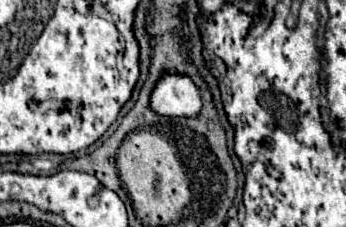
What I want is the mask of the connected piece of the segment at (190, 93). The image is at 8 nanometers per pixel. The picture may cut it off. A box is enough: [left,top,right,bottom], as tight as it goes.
[152,75,202,115]

